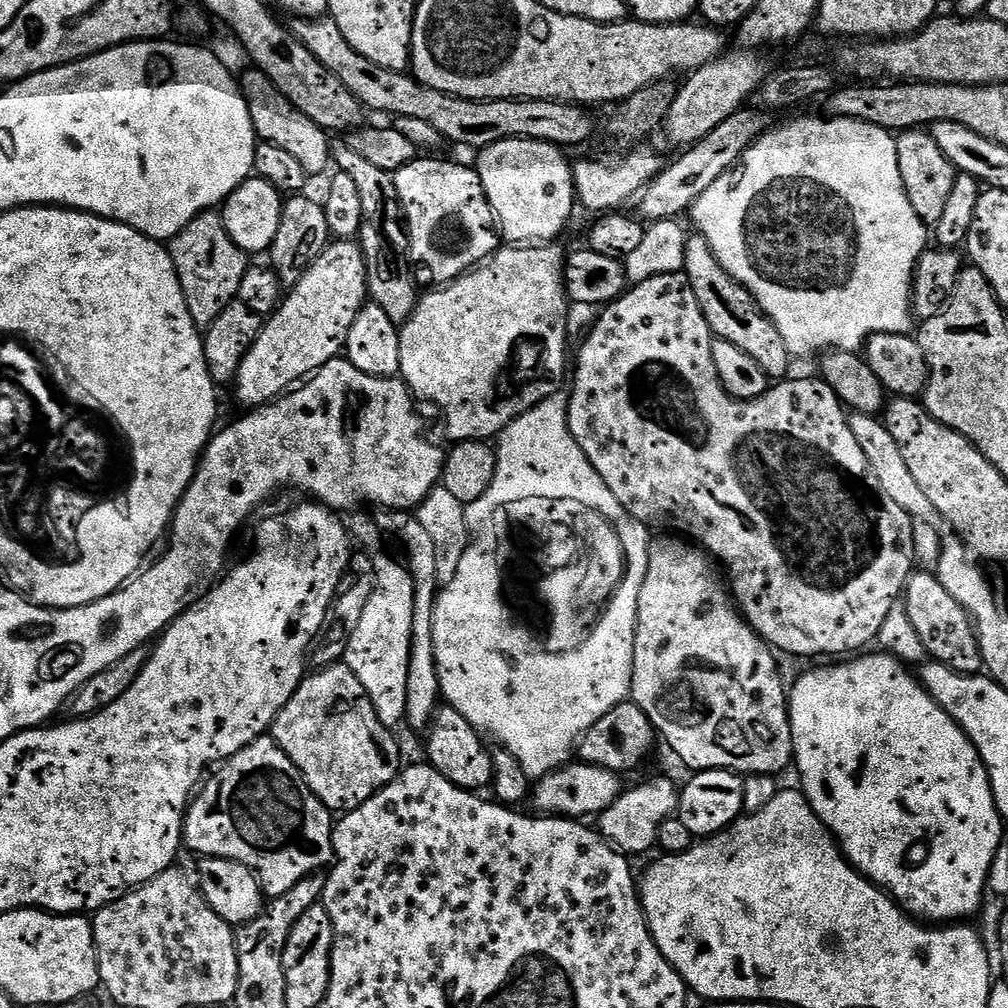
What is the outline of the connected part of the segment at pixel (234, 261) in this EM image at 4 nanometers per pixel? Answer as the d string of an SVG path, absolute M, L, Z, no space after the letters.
M209 210L201 216L195 216L170 241L170 251L190 318L194 318L197 328L207 330L222 314L226 305L237 299L242 278L250 267L249 253L243 252L230 238L224 225L224 217L219 211Z

